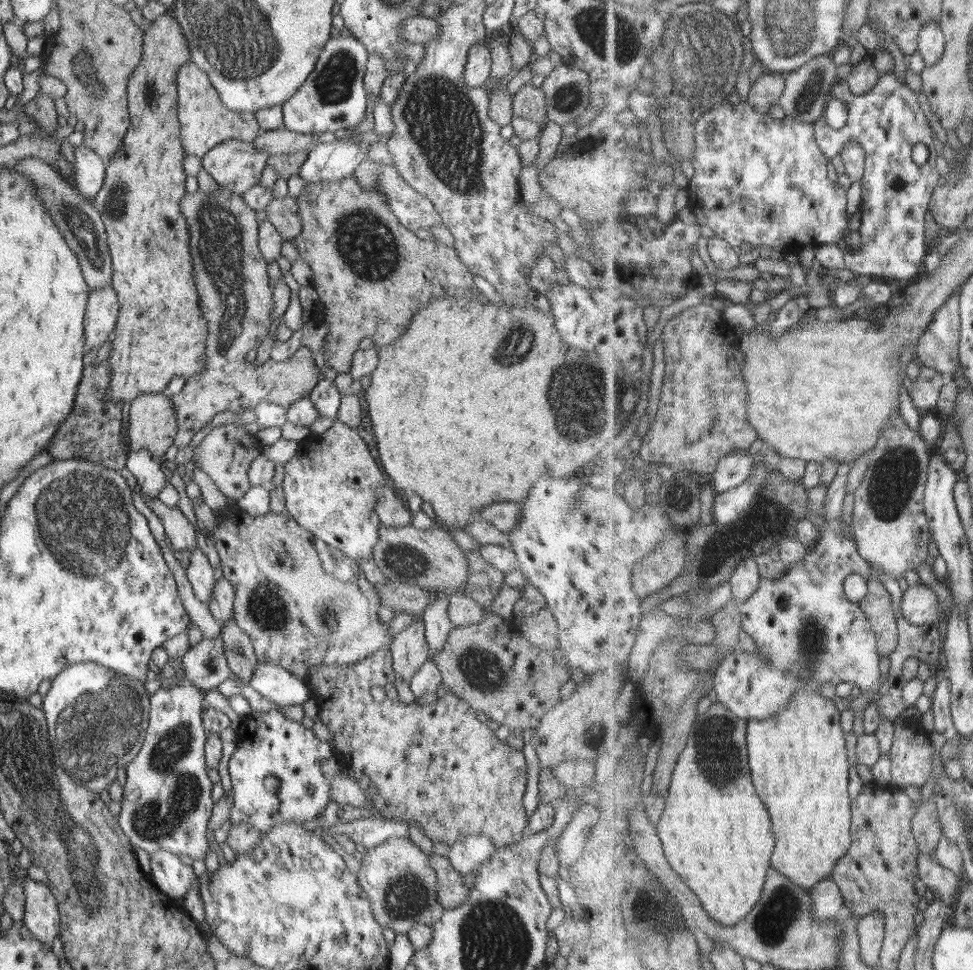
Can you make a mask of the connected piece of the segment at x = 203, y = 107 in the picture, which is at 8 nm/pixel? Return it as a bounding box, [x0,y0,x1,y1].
[176,62,263,159]

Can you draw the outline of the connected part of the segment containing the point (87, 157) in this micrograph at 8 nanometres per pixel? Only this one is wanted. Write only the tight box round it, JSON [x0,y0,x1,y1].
[72,143,107,203]

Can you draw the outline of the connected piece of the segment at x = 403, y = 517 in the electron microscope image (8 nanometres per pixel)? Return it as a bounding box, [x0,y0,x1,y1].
[376,485,412,528]

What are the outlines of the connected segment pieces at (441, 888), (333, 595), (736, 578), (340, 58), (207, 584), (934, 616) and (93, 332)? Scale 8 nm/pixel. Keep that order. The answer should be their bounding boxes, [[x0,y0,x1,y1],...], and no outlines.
[[429,855,468,910],[211,506,394,678],[732,558,765,601],[282,34,368,135],[185,547,215,605],[903,582,948,624],[84,284,119,348]]

